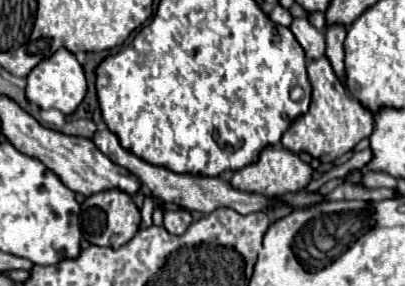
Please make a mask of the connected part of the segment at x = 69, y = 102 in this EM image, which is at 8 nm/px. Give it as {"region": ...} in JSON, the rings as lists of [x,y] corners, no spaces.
{"region":[[[60,48],[48,60],[42,60],[28,74],[26,80],[28,80],[28,84],[26,84],[26,98],[28,98],[28,102],[40,106],[42,110],[56,108],[62,114],[72,114],[78,108],[78,104],[84,100],[84,96],[86,96],[84,70],[78,64],[78,60],[74,58],[74,54],[70,54],[66,48]]]}

